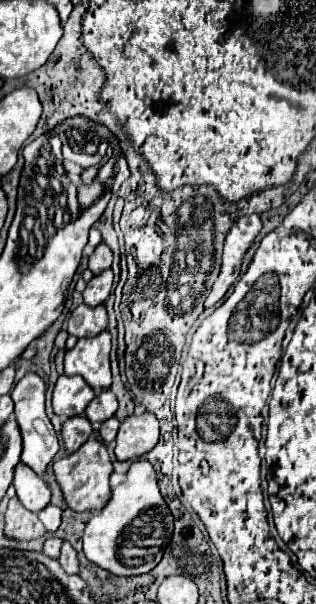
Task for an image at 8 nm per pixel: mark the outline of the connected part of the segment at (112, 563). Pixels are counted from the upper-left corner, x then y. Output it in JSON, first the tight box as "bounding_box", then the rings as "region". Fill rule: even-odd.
{"bounding_box":[84,459,174,575],"region":[[[136,459],[126,481],[112,489],[106,507],[88,521],[84,529],[84,555],[114,575],[142,575],[160,563],[172,533],[174,517],[158,491],[154,467],[146,459]]]}

